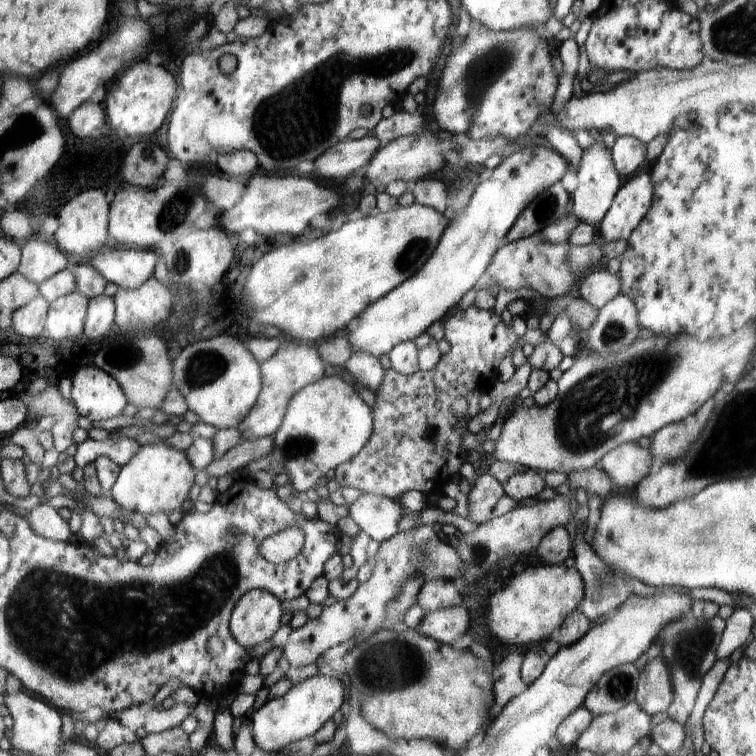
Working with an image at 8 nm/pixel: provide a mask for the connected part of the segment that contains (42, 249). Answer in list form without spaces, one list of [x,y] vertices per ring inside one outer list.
[[[32,239],[23,246],[20,271],[39,286],[54,278],[59,272],[72,268],[71,262],[66,258],[66,252],[59,250],[58,246],[50,244],[47,240]]]

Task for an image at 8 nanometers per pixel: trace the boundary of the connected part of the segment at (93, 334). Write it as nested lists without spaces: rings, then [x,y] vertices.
[[[102,295],[91,299],[90,312],[85,326],[85,334],[90,339],[102,339],[112,330],[117,317],[117,304],[114,297]]]

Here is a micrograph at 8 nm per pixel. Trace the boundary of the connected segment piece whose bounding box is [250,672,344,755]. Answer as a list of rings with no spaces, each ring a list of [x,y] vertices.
[[[319,672],[311,674],[309,679],[298,683],[283,696],[268,699],[260,709],[252,710],[250,719],[255,746],[275,755],[292,741],[313,737],[315,732],[340,709],[342,702],[344,702],[344,687],[338,678],[327,677]]]

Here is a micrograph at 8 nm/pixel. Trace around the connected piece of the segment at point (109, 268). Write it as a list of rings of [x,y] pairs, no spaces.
[[[116,246],[93,256],[91,264],[120,288],[137,289],[153,277],[156,254],[148,248],[118,250]]]

